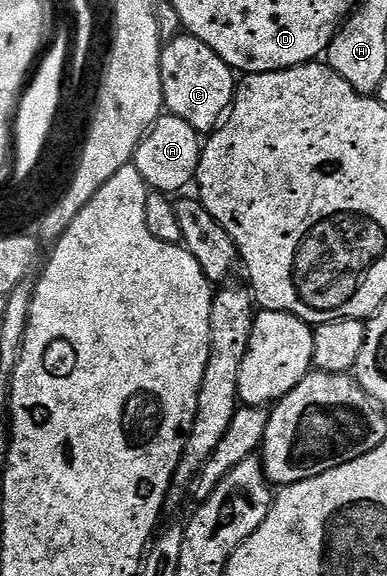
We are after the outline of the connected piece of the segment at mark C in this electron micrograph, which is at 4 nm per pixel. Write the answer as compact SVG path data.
M190 34L174 36L166 41L161 54L161 86L163 103L170 115L189 122L201 134L210 134L219 127L235 101L236 73L220 58Z

